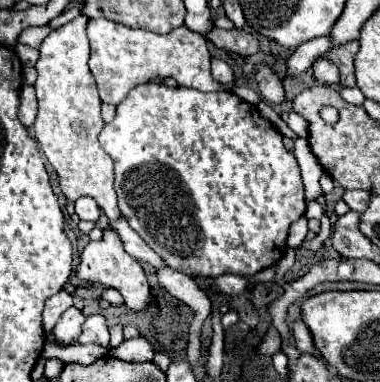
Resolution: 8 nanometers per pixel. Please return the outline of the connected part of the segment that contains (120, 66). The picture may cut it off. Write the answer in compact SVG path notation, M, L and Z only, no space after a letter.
M89 19L87 37L91 41L89 69L97 81L103 103L119 105L135 85L163 77L173 77L179 85L195 87L199 91L225 89L211 77L211 55L207 51L205 37L187 29L185 25L167 35L157 35L143 29L131 29L109 19Z

